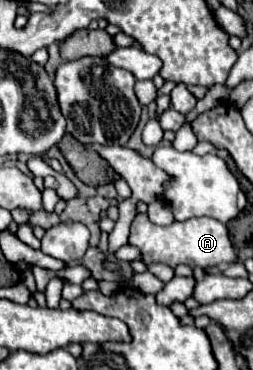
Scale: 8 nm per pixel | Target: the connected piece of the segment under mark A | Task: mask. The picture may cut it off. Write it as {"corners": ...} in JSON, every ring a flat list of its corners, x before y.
{"corners":[[137,213,131,223,129,245,135,245,141,251,145,265,165,263,169,267,177,267,179,263,185,263,189,267,213,267,213,265,221,265,221,263,233,263,237,257,237,253,231,245,227,227,213,217,175,221,169,227,159,227,159,225,151,223,147,215]]}

